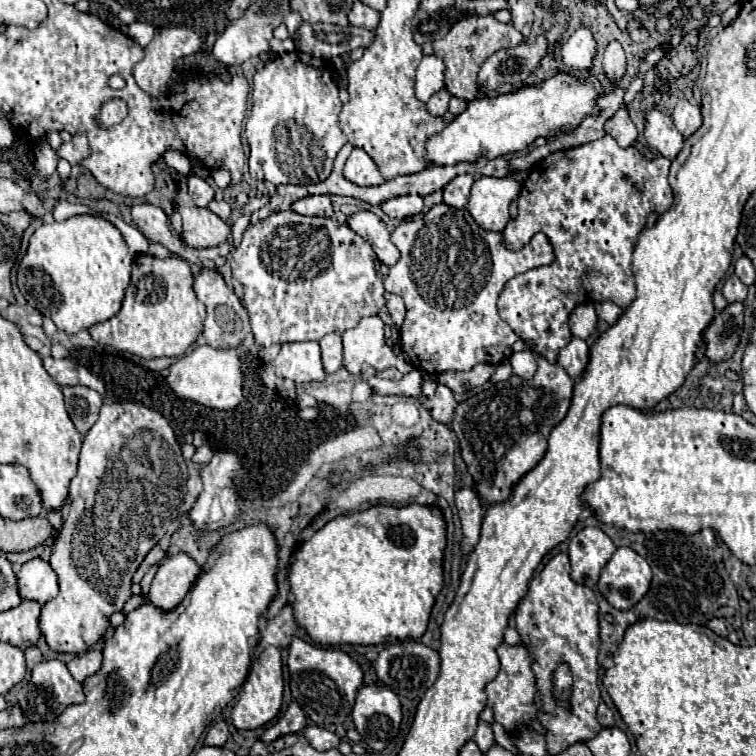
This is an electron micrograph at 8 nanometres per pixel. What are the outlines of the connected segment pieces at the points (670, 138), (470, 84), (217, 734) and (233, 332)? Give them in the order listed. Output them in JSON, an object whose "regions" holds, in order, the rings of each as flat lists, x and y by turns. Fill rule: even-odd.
{"regions":[[[659,110,647,112,643,136,651,148,655,148,659,154,663,154,669,160,673,160,679,154,679,148,683,148,685,142,685,138,675,128,671,116]],[[465,14,463,18,459,18,449,32,433,42,435,48,435,56,439,56,445,62,445,88,465,100,471,102,473,98,477,98,477,72,481,68,481,64,497,50,501,48,513,48,515,44,521,44,523,36,511,26,511,24,503,24,499,20,495,20,495,16,479,16,479,14]],[[221,720,221,722,215,722,207,736,205,736,205,746,225,746,227,742,227,736,229,736,229,730,227,730,227,724]],[[203,268,197,276,195,276,195,294,197,298,205,304,207,308,207,316,205,316,205,328,203,328,203,336,207,340,207,344,211,344,213,348,237,348,243,338,251,332,249,328,249,316,247,310,243,308,241,300,235,296,235,292,225,284,223,276,217,270,207,270]]]}

